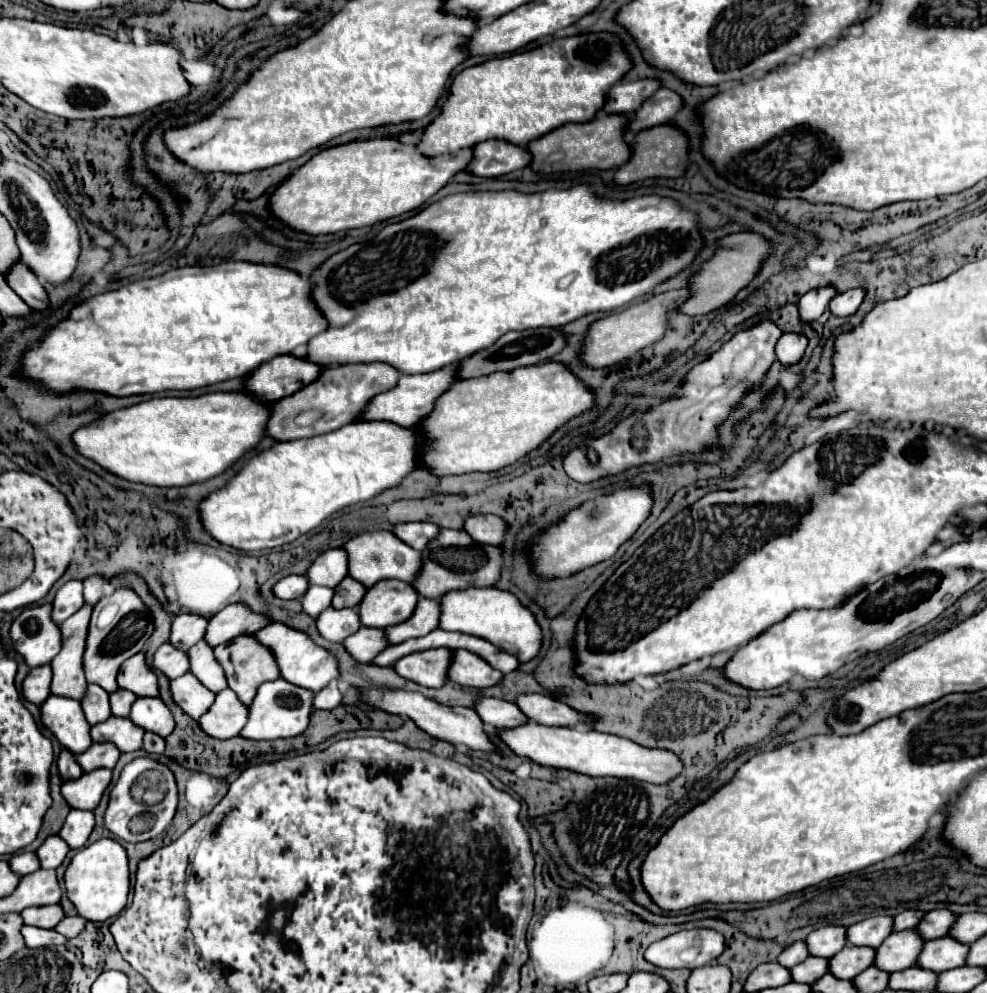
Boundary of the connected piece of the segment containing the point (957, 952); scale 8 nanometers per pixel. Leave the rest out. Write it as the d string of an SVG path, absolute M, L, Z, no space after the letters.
M950 935L944 939L932 939L924 945L920 957L918 957L918 967L942 973L954 967L964 965L964 957L968 957L968 943L956 943Z

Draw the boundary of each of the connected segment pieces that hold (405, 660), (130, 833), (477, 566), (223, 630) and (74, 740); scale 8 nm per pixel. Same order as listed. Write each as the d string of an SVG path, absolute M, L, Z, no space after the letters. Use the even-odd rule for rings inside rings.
M428 649L402 657L394 669L404 679L438 689L448 681L448 663L452 663L452 649Z
M150 755L136 757L134 761L130 761L130 763L122 769L122 775L120 775L118 783L116 783L116 785L112 787L112 791L110 791L110 803L108 803L108 809L106 809L106 813L104 813L104 827L106 827L110 833L114 833L118 839L122 839L122 841L132 841L132 843L146 841L146 839L152 839L152 837L160 835L162 831L166 831L166 827L168 827L168 825L172 823L172 819L174 819L176 807L178 807L178 785L176 785L176 777L174 777L172 769L170 769L168 765L152 759ZM146 769L160 769L160 771L164 773L164 777L168 779L168 795L166 795L160 803L156 803L156 805L152 805L152 807L148 807L148 805L144 805L144 803L138 803L138 801L130 795L132 783L134 783L136 777L138 777L140 773L144 773Z
M442 529L440 535L422 551L422 573L414 587L422 597L440 599L450 591L468 587L494 587L504 567L504 551L498 545L480 545L464 529Z
M232 603L210 619L204 639L216 647L220 643L232 641L236 635L254 635L254 631L264 629L268 623L272 623L268 615L256 613L246 603Z
M50 695L42 707L42 723L58 737L62 747L74 755L84 753L92 745L90 723L80 711L80 701L64 699L62 695Z

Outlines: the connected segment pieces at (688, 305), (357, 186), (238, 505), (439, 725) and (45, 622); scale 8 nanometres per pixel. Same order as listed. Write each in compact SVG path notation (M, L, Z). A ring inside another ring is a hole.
M744 231L744 233L726 235L720 241L720 249L716 251L716 255L710 261L706 261L702 269L692 277L692 285L690 285L692 297L678 311L688 315L708 315L710 311L728 305L760 273L762 263L768 259L772 251L774 251L774 243L760 233Z
M370 139L370 141L350 141L336 145L314 155L306 165L296 169L270 197L272 213L296 231L310 235L338 233L356 227L370 227L374 223L400 217L408 211L424 205L432 195L436 195L456 173L464 171L472 159L472 147L460 153L446 153L436 157L420 155L416 145L402 143L400 139Z
M354 421L320 437L282 441L254 455L220 491L200 503L206 531L242 551L274 549L316 529L332 513L400 485L422 465L428 439L418 427Z
M370 687L362 691L362 699L370 703L372 707L412 719L420 729L424 729L428 735L440 741L448 741L452 745L462 745L462 747L468 747L472 751L482 751L482 753L498 751L498 747L488 739L484 731L484 721L470 707L448 707L448 705L436 703L434 699L426 699L422 693L398 691L398 689L386 689L386 687Z
M44 603L28 607L12 623L10 637L14 649L26 659L28 667L40 667L50 663L62 647L62 631L52 621L52 605Z

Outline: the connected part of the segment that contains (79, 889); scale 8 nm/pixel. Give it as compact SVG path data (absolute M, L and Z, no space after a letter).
M100 839L88 847L82 847L70 861L66 875L68 899L76 905L78 915L84 915L88 921L106 921L108 917L118 915L128 901L130 891L130 869L128 853L116 839Z

